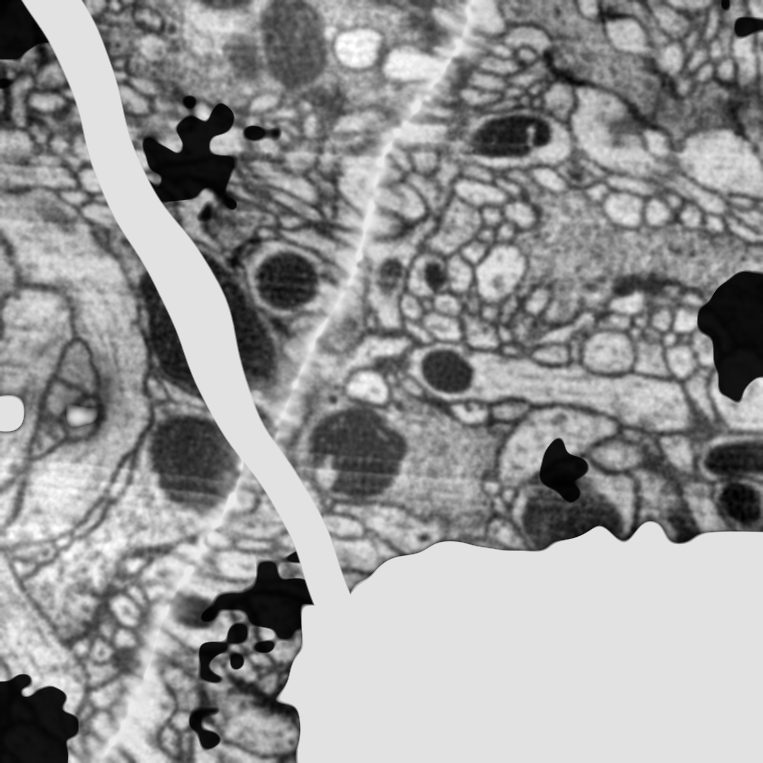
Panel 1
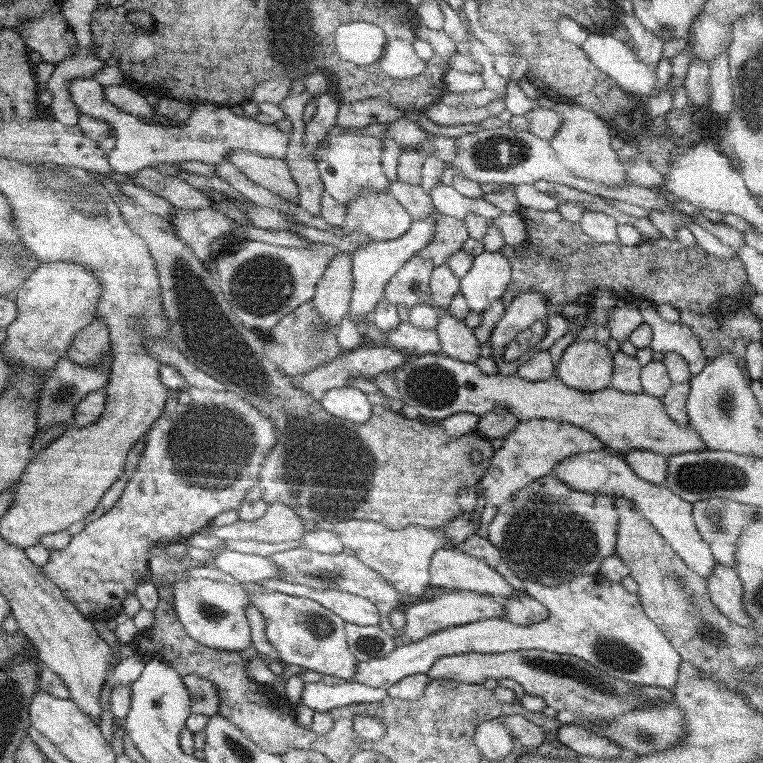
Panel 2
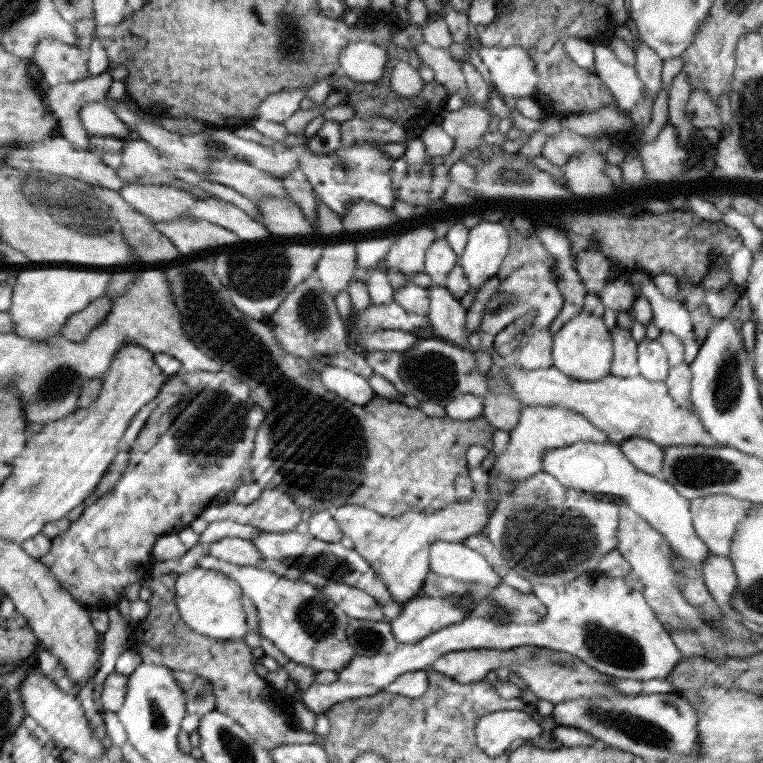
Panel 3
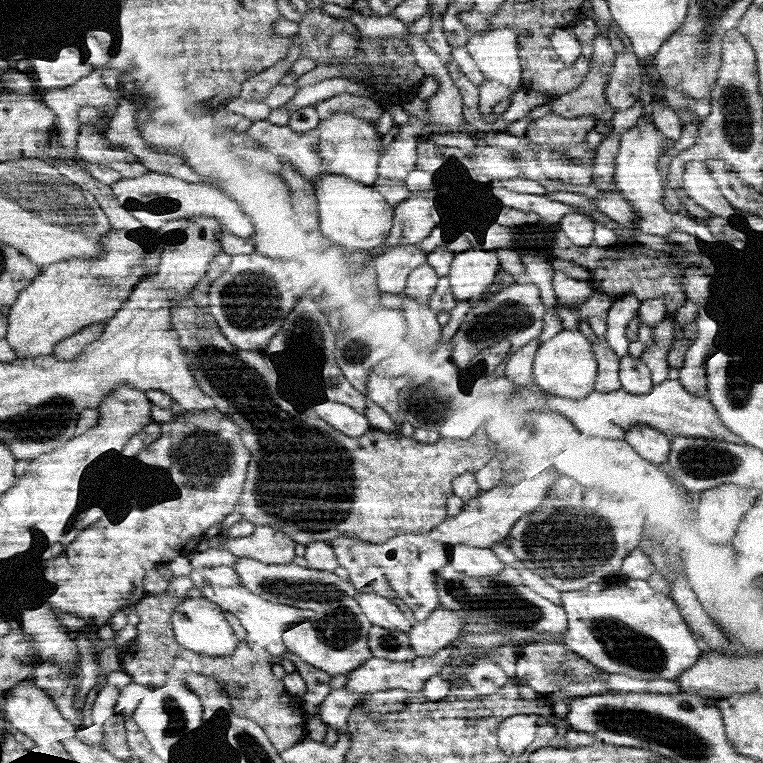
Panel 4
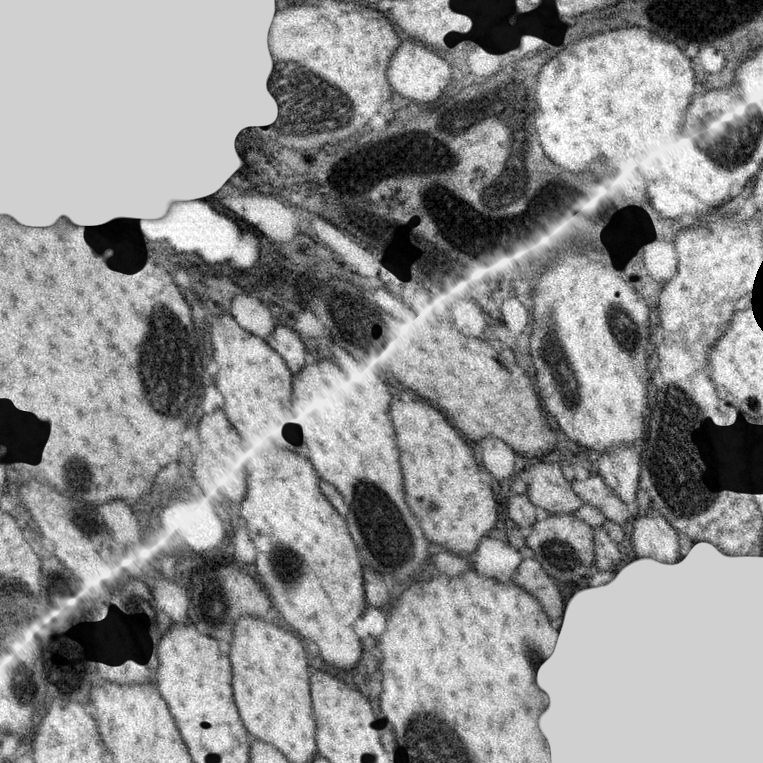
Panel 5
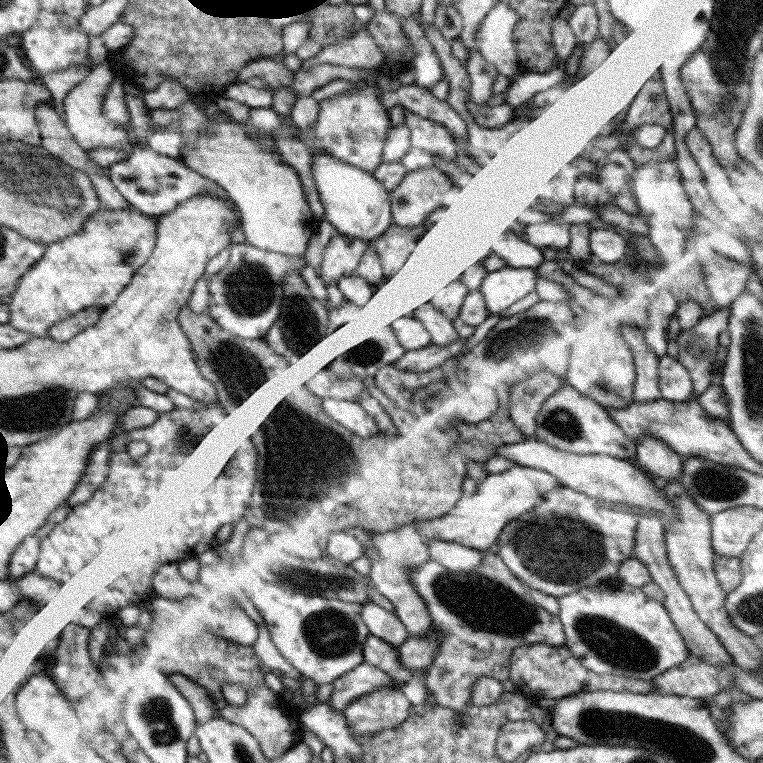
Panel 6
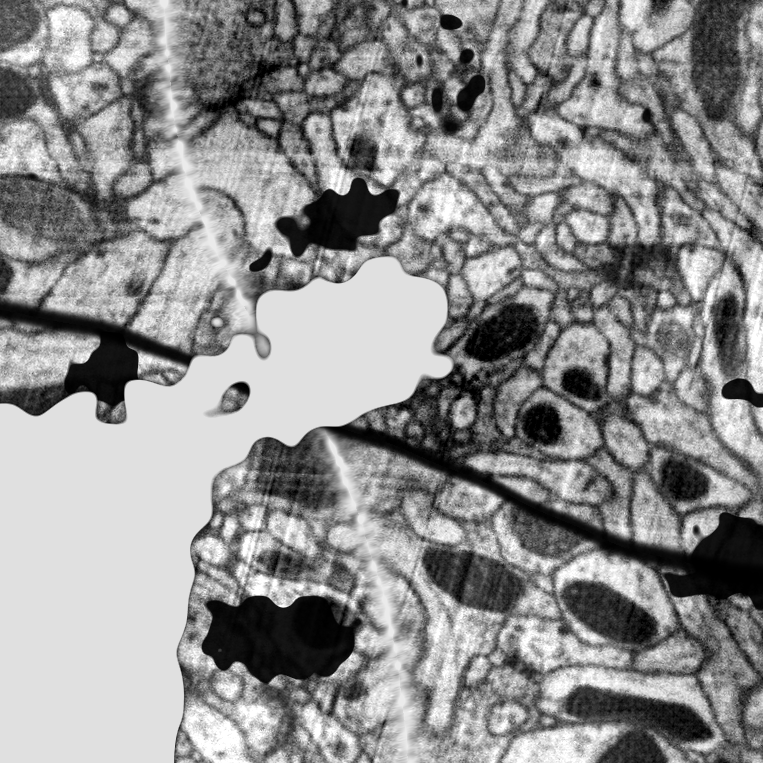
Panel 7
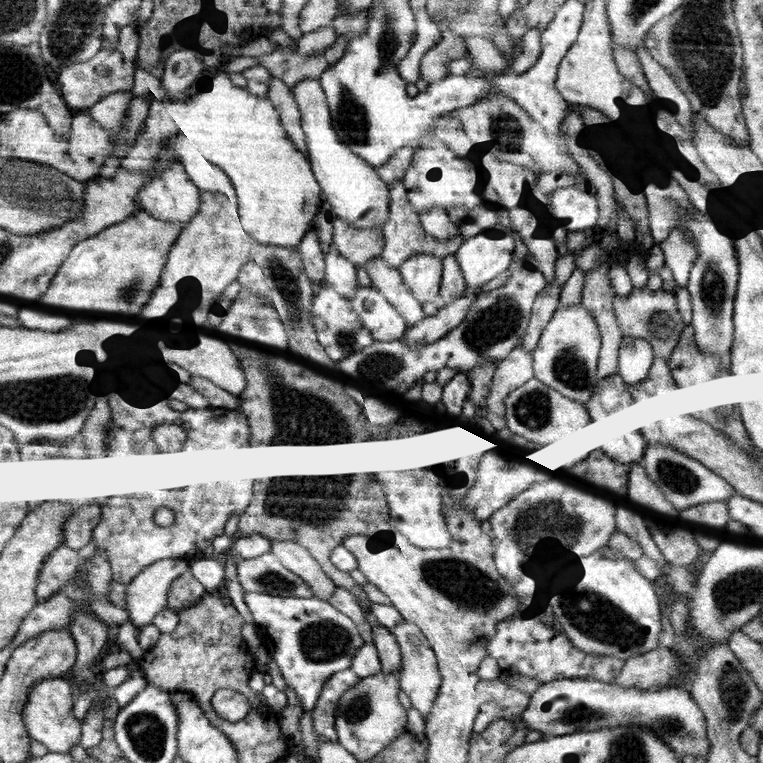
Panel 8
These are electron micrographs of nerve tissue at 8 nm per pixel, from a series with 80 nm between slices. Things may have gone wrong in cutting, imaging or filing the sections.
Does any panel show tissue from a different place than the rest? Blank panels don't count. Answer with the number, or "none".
5

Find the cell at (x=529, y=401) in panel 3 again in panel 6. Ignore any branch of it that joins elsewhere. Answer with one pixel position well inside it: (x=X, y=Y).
(x=688, y=431)

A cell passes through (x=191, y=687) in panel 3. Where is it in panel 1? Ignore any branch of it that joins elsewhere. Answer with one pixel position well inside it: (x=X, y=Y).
(x=190, y=697)

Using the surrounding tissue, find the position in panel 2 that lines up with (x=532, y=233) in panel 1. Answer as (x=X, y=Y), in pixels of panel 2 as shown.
(x=516, y=247)

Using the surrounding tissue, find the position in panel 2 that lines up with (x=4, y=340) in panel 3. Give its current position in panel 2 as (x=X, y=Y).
(x=6, y=355)

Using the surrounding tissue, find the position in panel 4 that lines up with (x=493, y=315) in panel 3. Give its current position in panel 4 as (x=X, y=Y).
(x=476, y=335)

